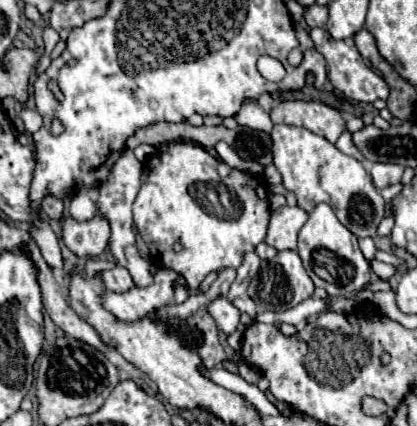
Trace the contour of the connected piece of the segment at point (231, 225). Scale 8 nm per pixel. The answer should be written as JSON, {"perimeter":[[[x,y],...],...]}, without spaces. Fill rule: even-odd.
{"perimeter":[[[169,144],[165,152],[151,156],[145,164],[147,172],[133,204],[133,220],[143,242],[149,246],[155,266],[173,268],[193,290],[199,288],[209,272],[227,266],[239,268],[243,254],[255,250],[255,246],[265,240],[271,214],[267,182],[263,178],[233,170],[221,180],[217,166],[217,158],[199,144]],[[175,242],[183,246],[179,252],[173,250]]]}

